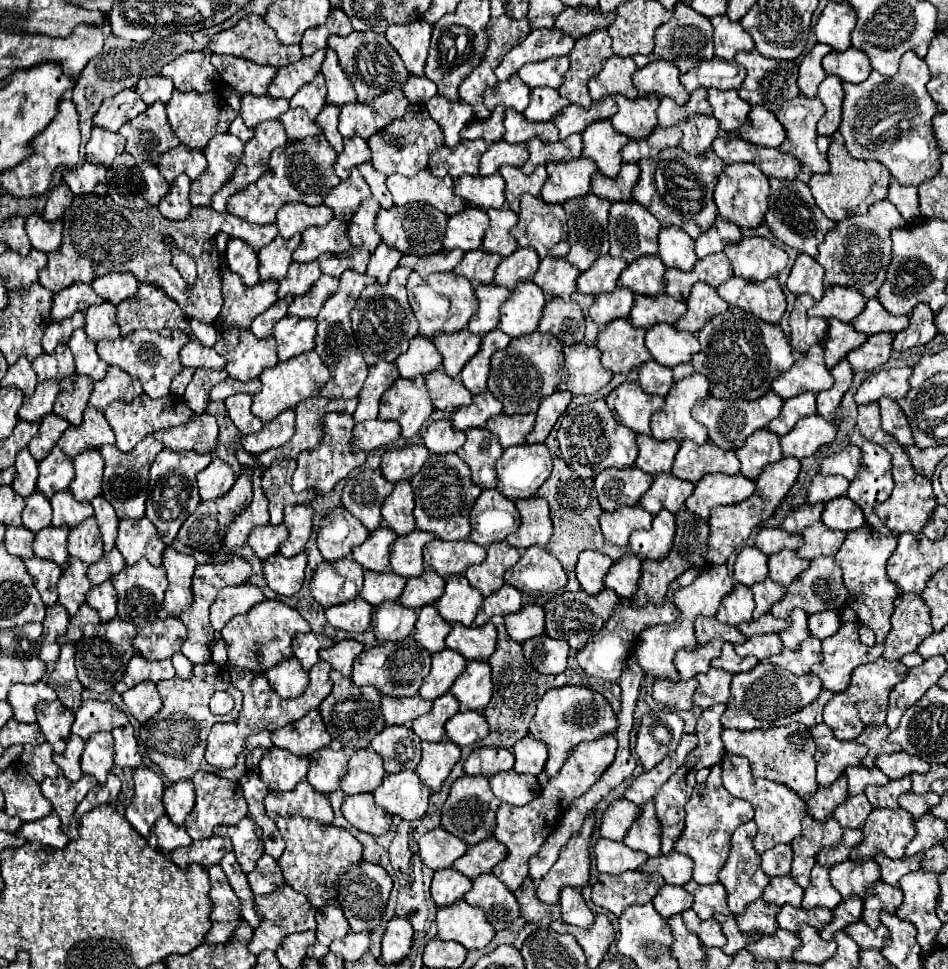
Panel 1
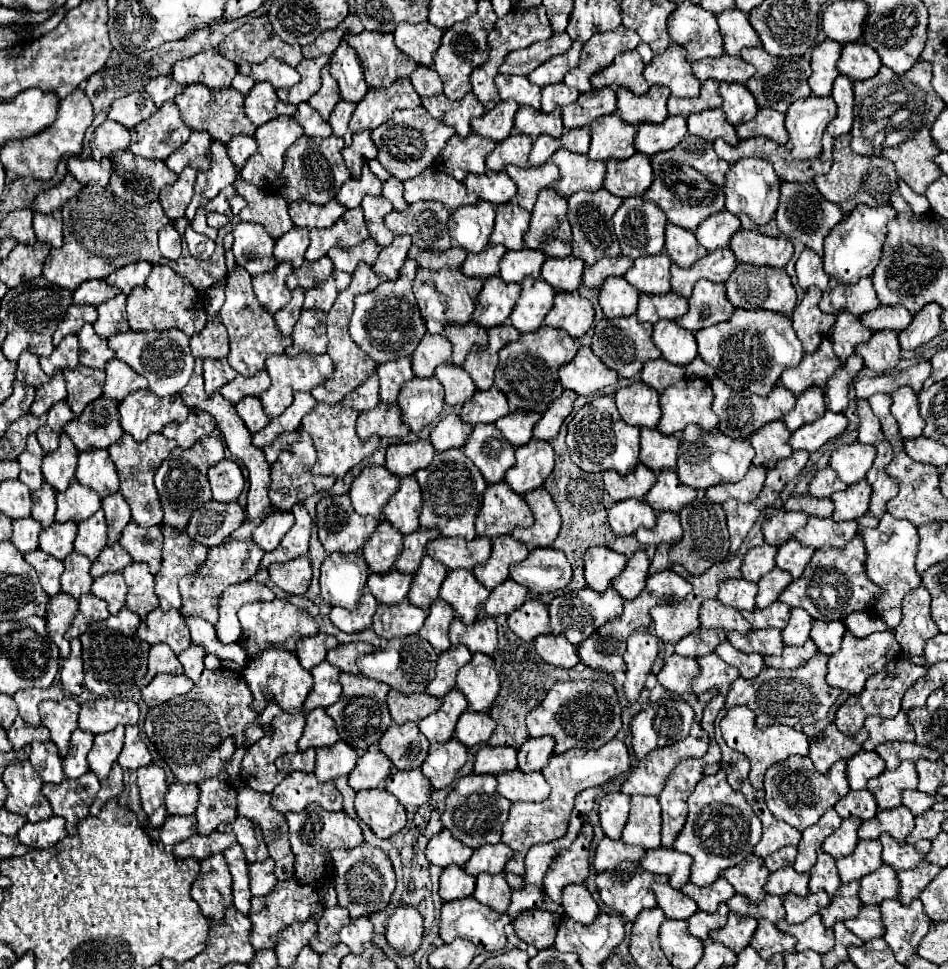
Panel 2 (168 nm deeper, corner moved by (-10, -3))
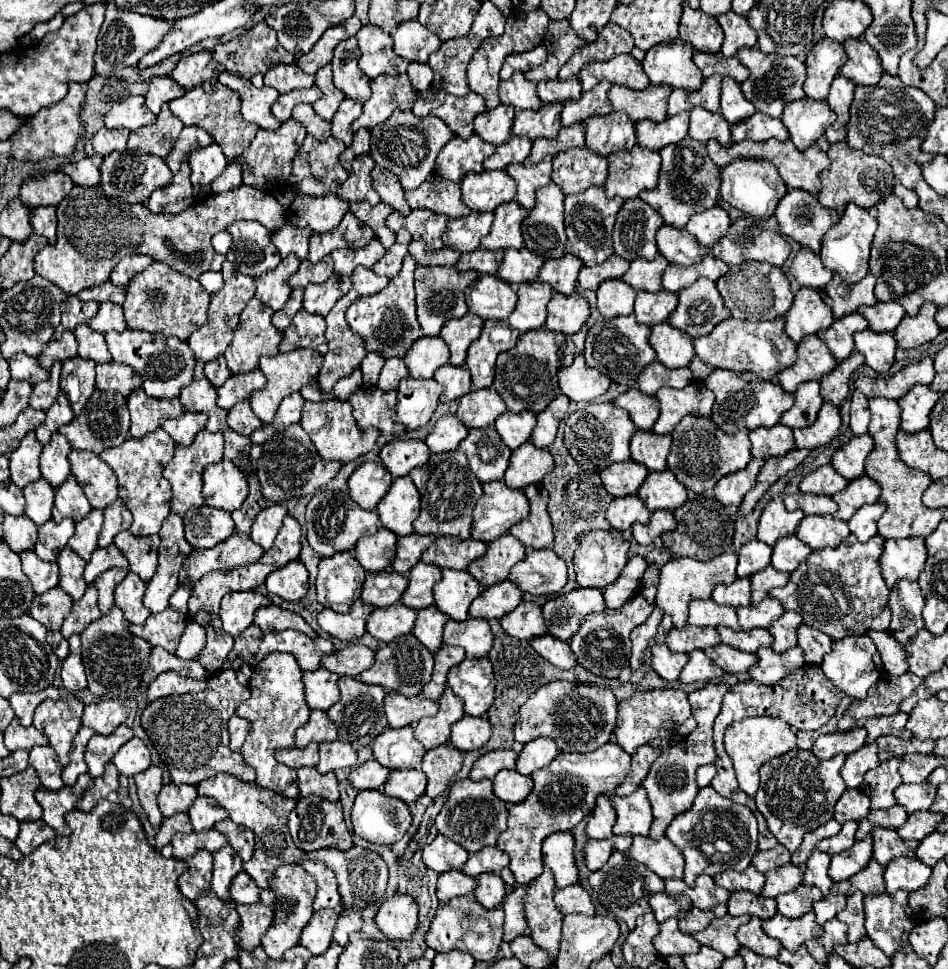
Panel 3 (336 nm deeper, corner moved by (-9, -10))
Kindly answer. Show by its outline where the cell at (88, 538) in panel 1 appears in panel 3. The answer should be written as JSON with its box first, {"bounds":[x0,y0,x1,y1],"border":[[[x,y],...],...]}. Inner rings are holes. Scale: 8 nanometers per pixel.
{"bounds":[69,509,103,561],"border":[[[93,509],[81,523],[75,525],[75,535],[69,539],[69,547],[85,561],[91,559],[91,553],[97,549],[97,537],[103,529],[103,511]]]}

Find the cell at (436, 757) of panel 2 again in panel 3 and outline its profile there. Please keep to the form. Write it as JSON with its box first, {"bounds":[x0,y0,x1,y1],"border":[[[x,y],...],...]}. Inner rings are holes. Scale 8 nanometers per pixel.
{"bounds":[423,743,463,797],"border":[[[451,743],[429,749],[423,757],[423,773],[427,775],[427,795],[439,797],[449,787],[453,775],[459,773],[463,765],[463,755]]]}

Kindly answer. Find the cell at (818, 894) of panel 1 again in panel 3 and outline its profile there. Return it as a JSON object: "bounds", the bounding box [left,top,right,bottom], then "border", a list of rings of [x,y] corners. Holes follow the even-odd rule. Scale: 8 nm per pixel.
{"bounds":[803,851,833,897],"border":[[[813,851],[813,855],[807,861],[807,869],[803,875],[803,885],[815,885],[821,889],[821,893],[827,897],[833,885],[833,879],[829,877],[829,855],[823,851]]]}

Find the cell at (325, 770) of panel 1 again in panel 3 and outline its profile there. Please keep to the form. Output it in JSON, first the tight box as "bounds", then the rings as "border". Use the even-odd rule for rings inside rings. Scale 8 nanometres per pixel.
{"bounds":[317,741,357,775],"border":[[[331,741],[331,743],[323,743],[319,745],[319,755],[321,761],[317,765],[317,771],[321,775],[325,773],[333,773],[333,771],[349,771],[351,767],[357,765],[357,753],[349,743],[343,741]]]}

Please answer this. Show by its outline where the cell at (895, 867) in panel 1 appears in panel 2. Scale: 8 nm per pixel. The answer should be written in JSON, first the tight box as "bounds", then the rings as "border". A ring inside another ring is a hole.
{"bounds":[880,834,930,872],"border":[[[882,834],[880,842],[882,842],[882,860],[890,864],[896,872],[916,868],[930,852],[928,840],[920,840],[916,844],[902,844],[894,840],[890,834]]]}

